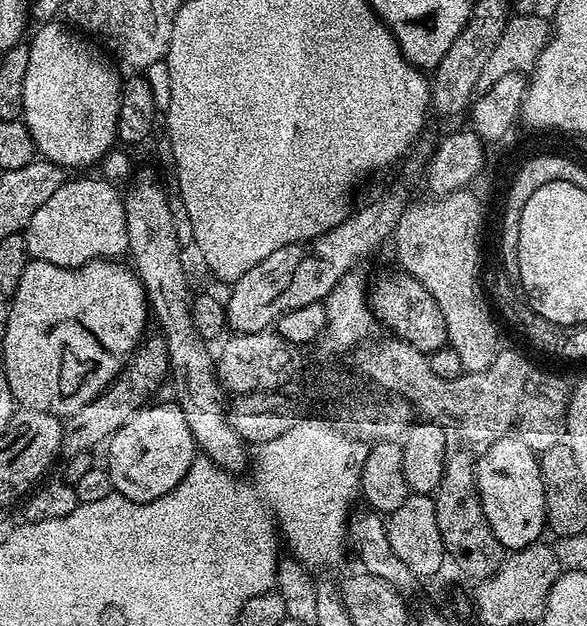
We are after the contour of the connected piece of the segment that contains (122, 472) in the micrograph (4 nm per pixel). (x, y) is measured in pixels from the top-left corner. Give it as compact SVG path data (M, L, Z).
M156 404L140 409L106 442L106 468L112 488L134 503L150 503L174 491L174 487L182 483L186 471L190 471L190 463L198 455L190 423L186 423L186 415L179 405Z

